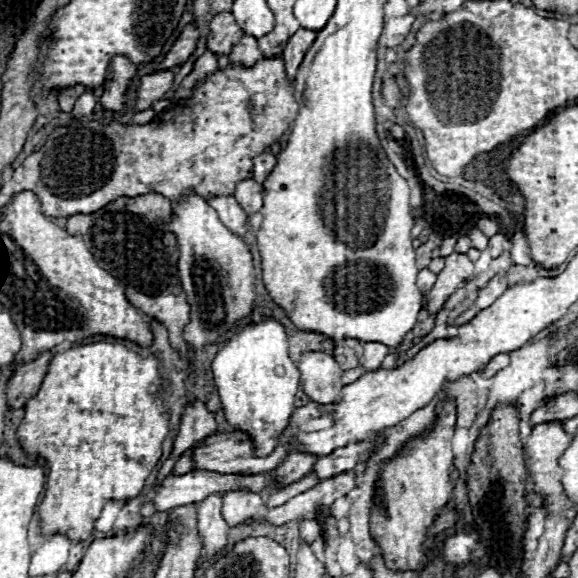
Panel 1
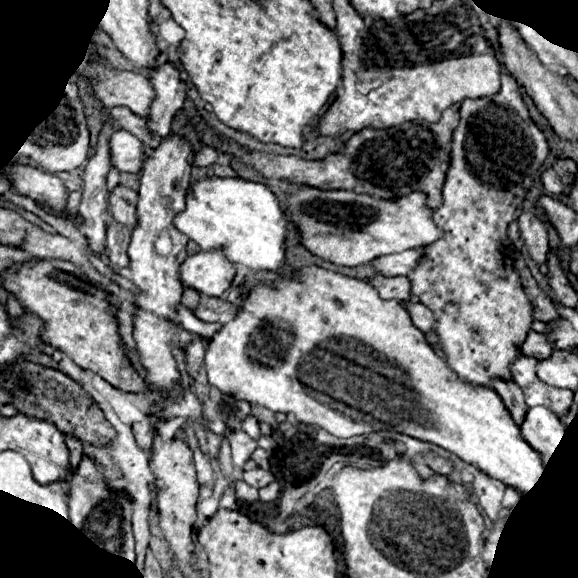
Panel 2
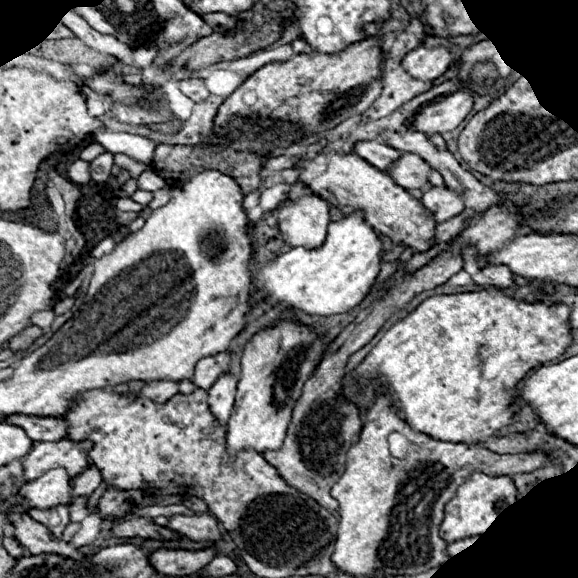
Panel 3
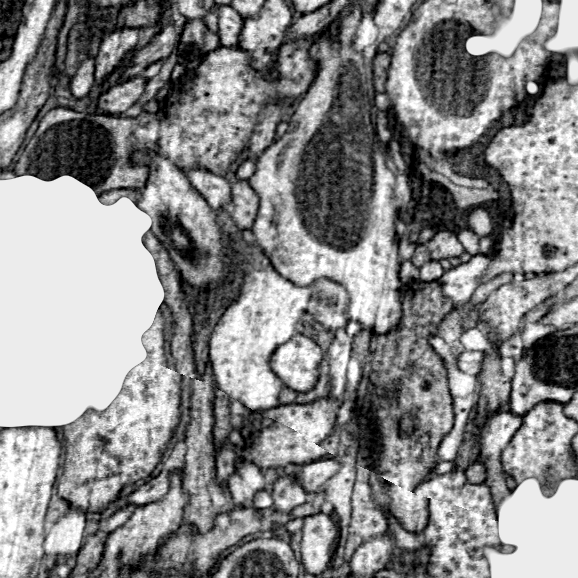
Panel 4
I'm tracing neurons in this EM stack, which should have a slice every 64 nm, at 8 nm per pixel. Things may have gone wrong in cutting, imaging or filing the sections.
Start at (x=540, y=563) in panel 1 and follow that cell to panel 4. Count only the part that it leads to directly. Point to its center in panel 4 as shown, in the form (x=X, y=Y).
(x=539, y=459)

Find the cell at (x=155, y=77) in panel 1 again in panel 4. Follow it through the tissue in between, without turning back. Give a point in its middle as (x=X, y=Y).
(x=116, y=100)

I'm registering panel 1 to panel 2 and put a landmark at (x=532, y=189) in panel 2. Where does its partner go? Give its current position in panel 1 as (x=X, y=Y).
(x=102, y=114)

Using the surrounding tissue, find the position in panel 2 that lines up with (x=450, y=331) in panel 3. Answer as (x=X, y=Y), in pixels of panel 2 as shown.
(x=244, y=90)

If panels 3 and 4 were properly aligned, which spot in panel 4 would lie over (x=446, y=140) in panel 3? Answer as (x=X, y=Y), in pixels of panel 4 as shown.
(x=295, y=535)

